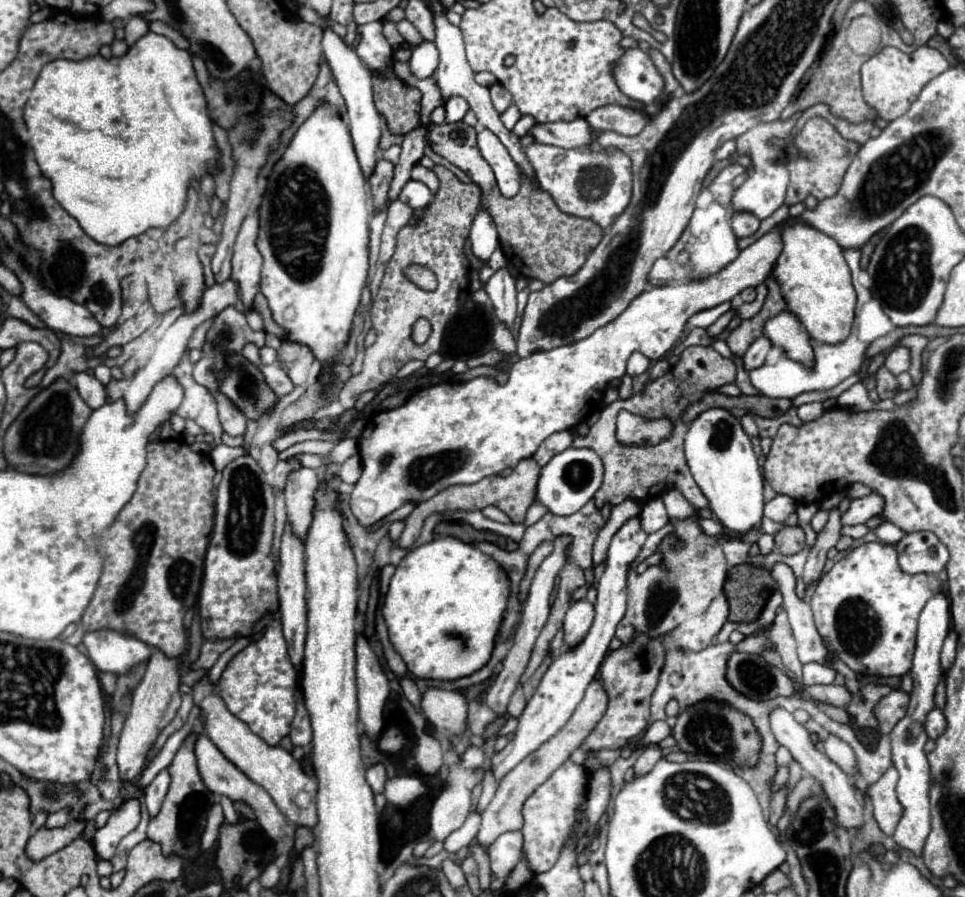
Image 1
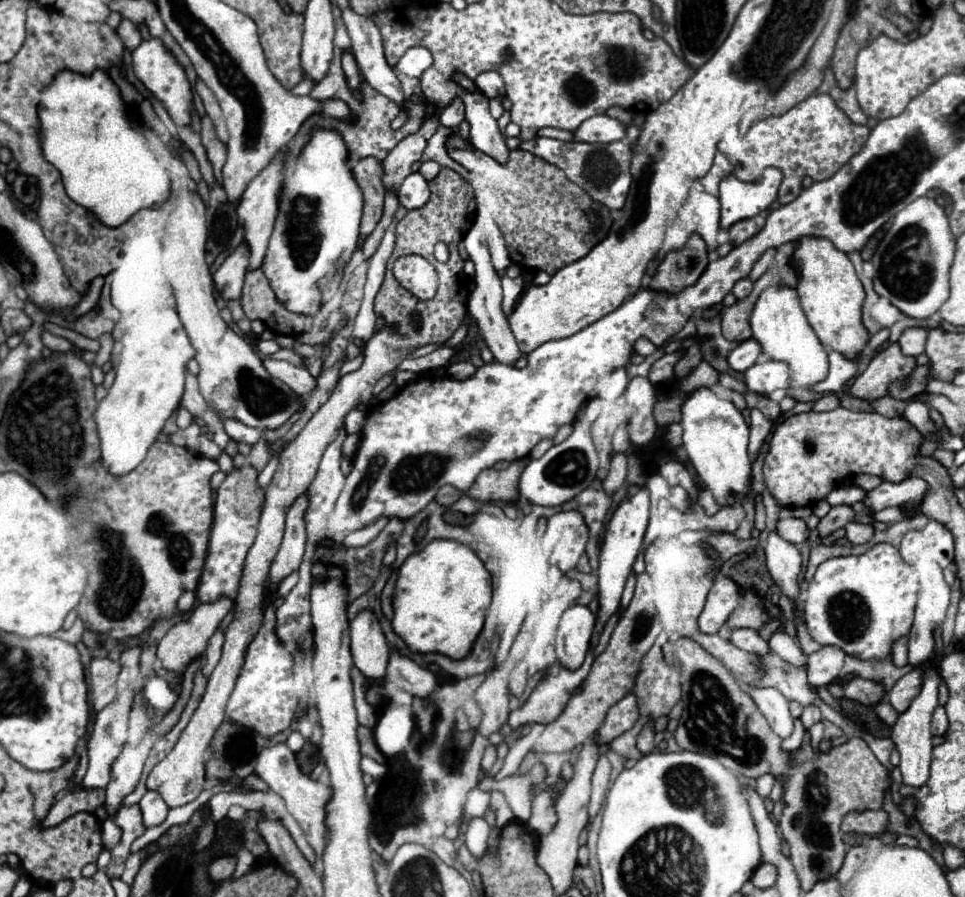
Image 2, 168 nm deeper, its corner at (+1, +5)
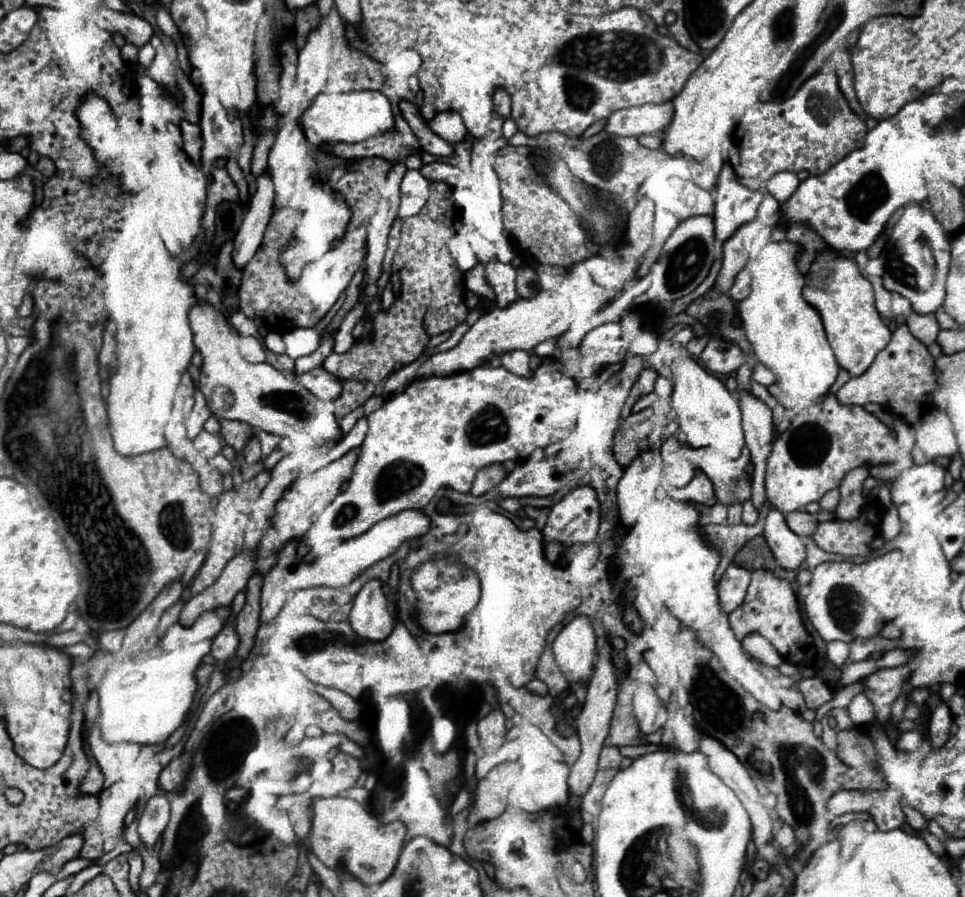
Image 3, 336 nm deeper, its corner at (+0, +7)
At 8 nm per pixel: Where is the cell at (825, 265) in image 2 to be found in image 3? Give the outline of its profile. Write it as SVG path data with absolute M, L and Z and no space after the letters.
M836 253L818 255L810 267L806 281L808 285L804 287L804 299L818 309L838 365L852 377L862 375L892 337L890 329L884 325L880 313L876 311L870 281L862 277L854 259Z

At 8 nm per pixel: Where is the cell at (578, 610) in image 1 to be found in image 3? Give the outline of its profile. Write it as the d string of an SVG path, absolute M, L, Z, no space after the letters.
M574 617L552 643L554 659L568 683L586 683L594 669L596 635L586 617Z

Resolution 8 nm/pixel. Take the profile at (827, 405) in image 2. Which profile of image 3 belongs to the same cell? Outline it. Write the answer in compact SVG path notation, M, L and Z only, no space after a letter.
M902 323L892 333L890 343L882 349L870 369L860 377L852 377L838 393L838 401L844 405L866 405L878 403L882 407L892 409L894 413L906 407L906 403L932 403L932 393L940 385L936 383L936 359L930 355L928 347L920 343L910 329Z

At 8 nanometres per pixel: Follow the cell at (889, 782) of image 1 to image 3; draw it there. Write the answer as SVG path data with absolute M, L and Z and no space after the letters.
M908 731L898 739L896 749L900 749L900 751L916 751L916 749L920 749L920 743L922 743L922 733L920 731Z

